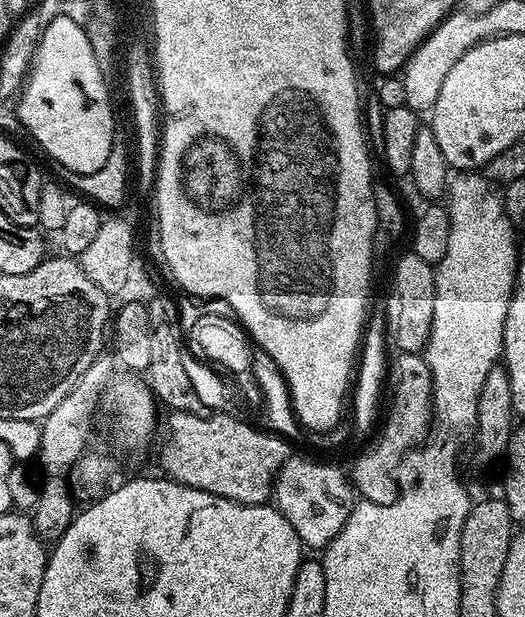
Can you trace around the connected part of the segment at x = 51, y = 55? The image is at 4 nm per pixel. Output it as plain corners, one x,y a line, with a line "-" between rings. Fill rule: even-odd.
69,18
50,20
44,27
42,40
32,58
32,68
28,72
23,90
20,91
18,113
27,137
32,137
57,162
57,167
79,174
98,172
98,168
106,164
114,148
111,101
113,102
113,99
108,93
102,72
99,71
85,27

